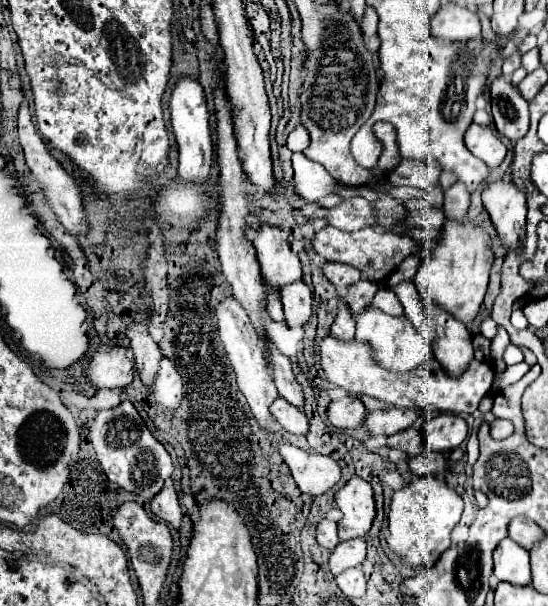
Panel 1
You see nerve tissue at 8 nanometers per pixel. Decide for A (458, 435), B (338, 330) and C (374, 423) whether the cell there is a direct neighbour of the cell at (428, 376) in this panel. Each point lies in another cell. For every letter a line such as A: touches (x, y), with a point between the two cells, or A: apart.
A: touches (453, 413)
B: touches (340, 338)
C: touches (406, 408)

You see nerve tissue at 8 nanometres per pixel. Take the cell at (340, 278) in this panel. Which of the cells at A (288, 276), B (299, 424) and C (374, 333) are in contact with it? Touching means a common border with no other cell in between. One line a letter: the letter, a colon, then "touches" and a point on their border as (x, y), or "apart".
A: apart
B: apart
C: apart

